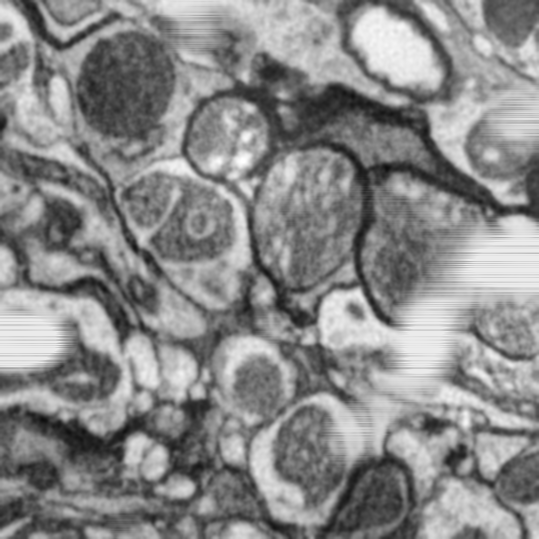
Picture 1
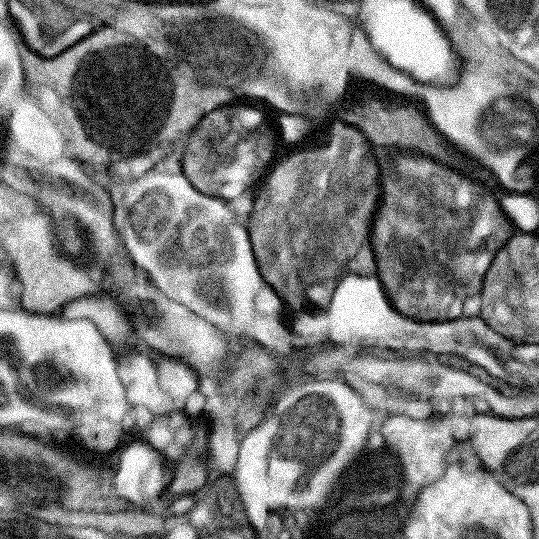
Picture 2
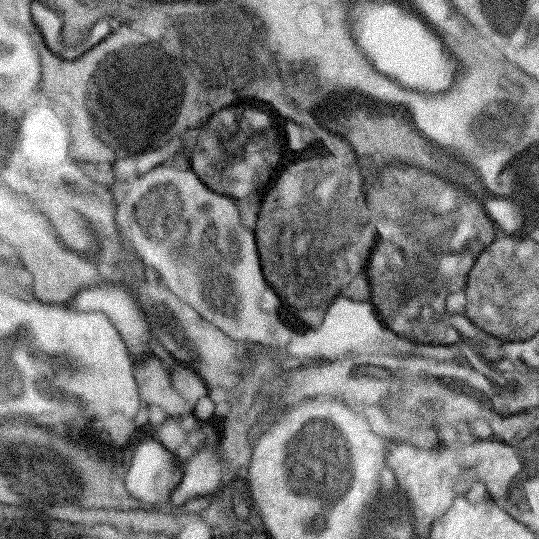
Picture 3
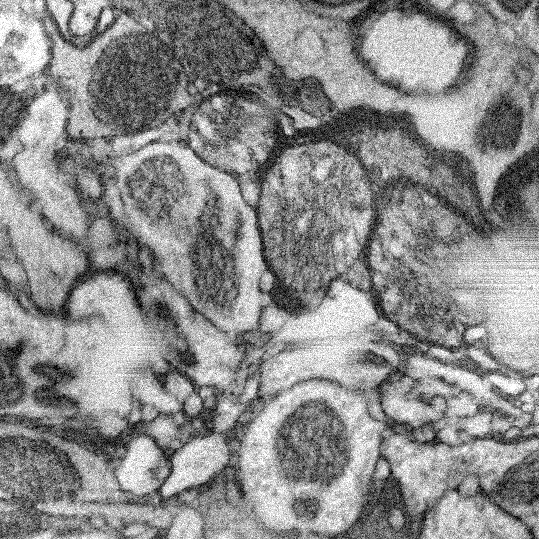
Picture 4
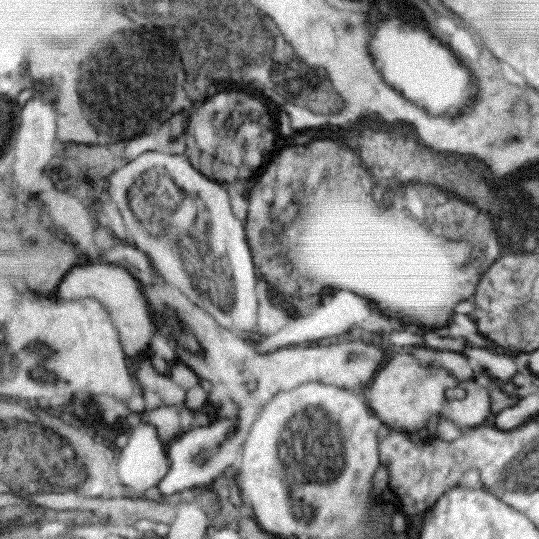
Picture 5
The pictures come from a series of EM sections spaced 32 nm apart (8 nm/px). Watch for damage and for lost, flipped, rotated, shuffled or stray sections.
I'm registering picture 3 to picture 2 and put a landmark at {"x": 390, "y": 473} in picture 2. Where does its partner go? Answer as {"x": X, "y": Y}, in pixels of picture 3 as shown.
{"x": 404, "y": 509}

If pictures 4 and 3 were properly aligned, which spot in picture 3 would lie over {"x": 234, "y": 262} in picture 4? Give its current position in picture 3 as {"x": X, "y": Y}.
{"x": 235, "y": 283}

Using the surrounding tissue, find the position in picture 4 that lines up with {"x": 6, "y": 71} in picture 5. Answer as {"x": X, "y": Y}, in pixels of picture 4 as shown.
{"x": 26, "y": 69}

